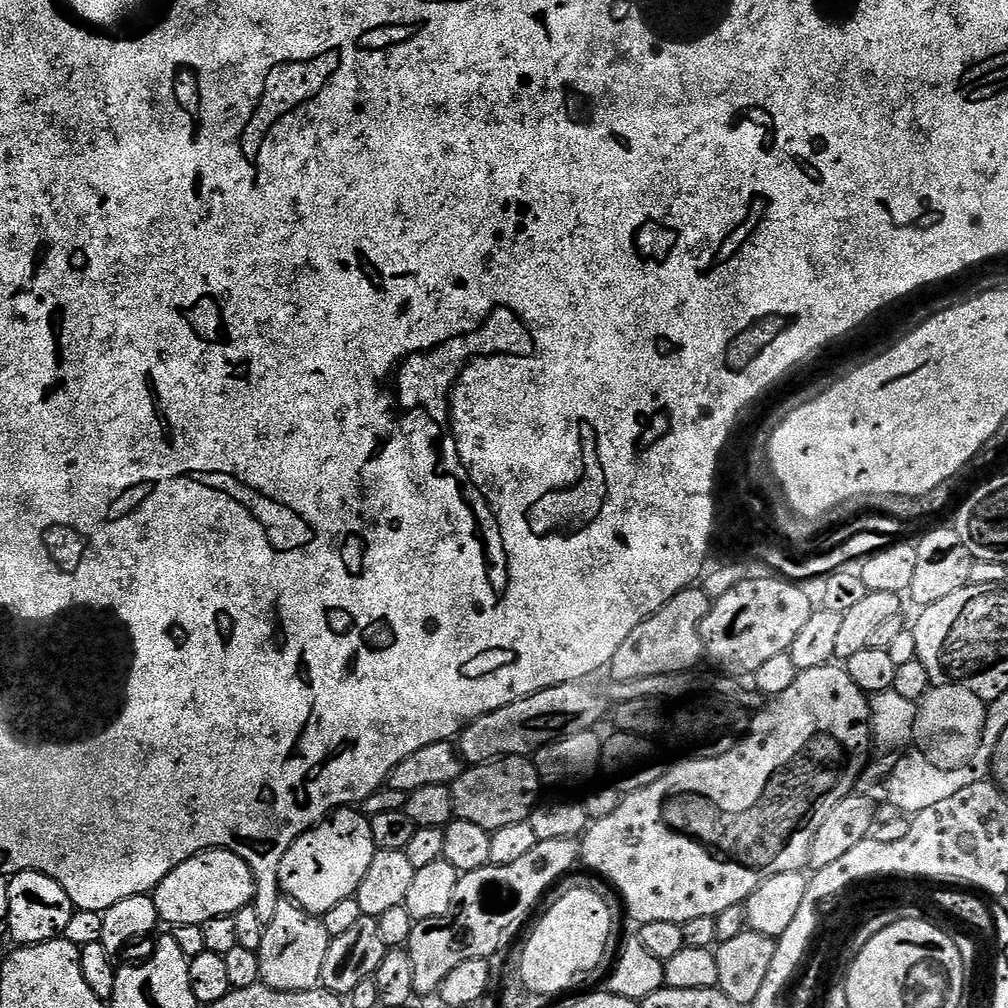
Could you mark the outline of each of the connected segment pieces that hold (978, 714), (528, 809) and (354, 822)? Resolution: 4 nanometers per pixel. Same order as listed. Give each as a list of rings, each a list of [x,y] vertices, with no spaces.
[[[938,684],[929,688],[917,703],[913,745],[932,766],[942,770],[958,769],[972,760],[981,744],[987,703],[957,684]]]
[[[505,756],[489,760],[487,764],[465,767],[464,773],[450,787],[453,817],[474,822],[474,826],[482,826],[482,830],[490,833],[502,830],[502,826],[514,826],[514,822],[527,820],[542,796],[540,771],[531,759],[522,756]]]
[[[345,806],[301,834],[292,843],[290,850],[286,850],[278,873],[279,891],[299,908],[306,909],[311,916],[322,918],[326,910],[331,910],[337,902],[342,902],[342,898],[355,896],[358,886],[362,886],[362,878],[366,878],[366,870],[370,870],[370,862],[374,862],[376,851],[374,834],[370,834],[369,817],[355,807]]]

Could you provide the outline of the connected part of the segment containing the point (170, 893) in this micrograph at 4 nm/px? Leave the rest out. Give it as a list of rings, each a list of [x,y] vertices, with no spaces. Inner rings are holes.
[[[209,848],[170,870],[150,895],[165,925],[203,926],[210,918],[233,917],[238,910],[249,907],[256,900],[256,875],[229,848]]]

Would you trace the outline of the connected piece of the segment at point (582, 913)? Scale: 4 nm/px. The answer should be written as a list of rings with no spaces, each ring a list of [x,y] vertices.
[[[572,888],[549,906],[548,913],[537,922],[536,929],[530,932],[527,933],[529,936],[524,944],[524,953],[518,957],[522,982],[526,982],[526,986],[538,994],[555,998],[559,992],[566,991],[579,976],[594,971],[603,962],[608,939],[612,936],[612,912],[598,893],[588,888]]]

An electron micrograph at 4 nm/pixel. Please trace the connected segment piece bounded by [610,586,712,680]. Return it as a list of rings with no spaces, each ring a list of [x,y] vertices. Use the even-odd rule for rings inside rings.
[[[703,587],[683,588],[670,602],[662,605],[650,618],[646,618],[630,633],[630,638],[618,646],[610,672],[616,680],[633,680],[639,676],[670,674],[695,669],[699,660],[705,659],[704,643],[700,637],[700,624],[712,609],[712,600],[704,593]]]

